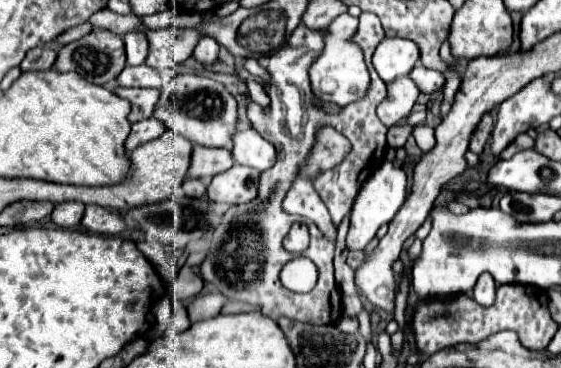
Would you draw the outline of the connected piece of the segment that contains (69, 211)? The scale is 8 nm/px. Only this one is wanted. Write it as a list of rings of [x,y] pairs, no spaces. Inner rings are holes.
[[[77,201],[55,203],[51,211],[51,221],[57,227],[77,227],[81,217],[83,217],[83,203],[77,203]]]

